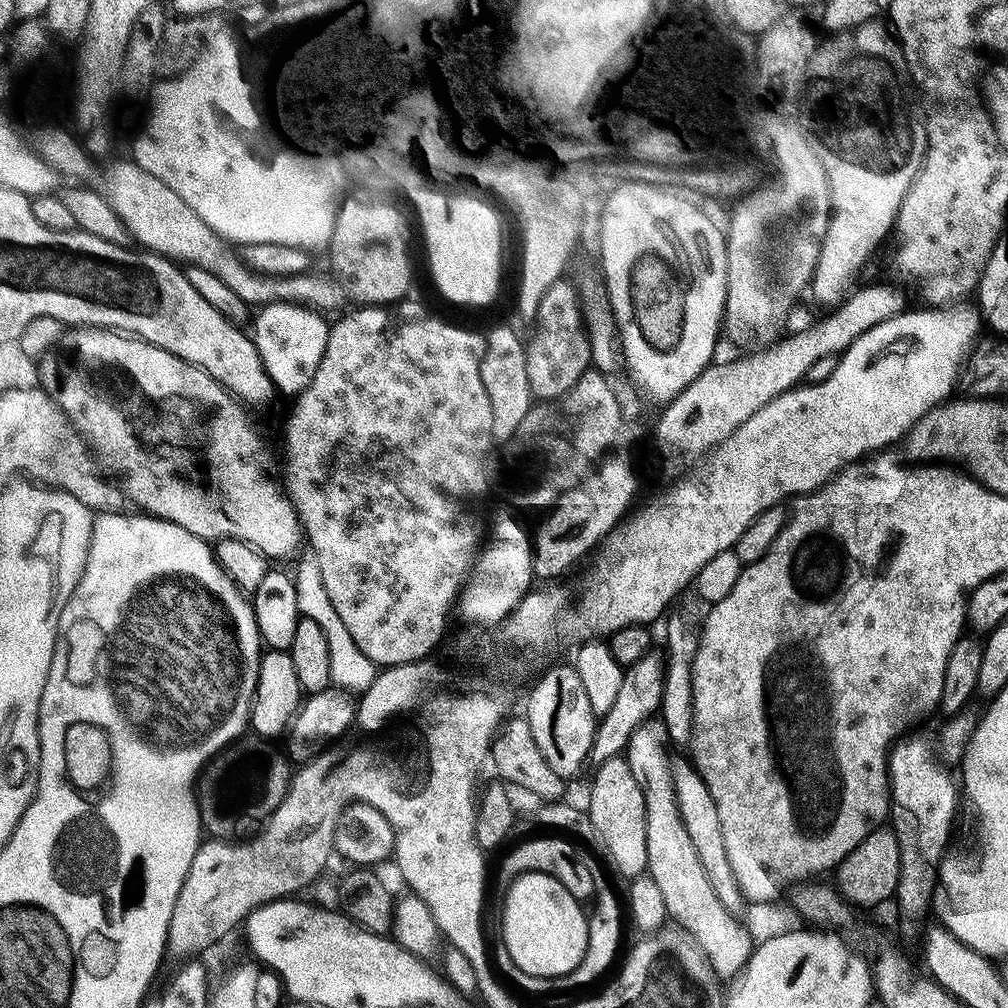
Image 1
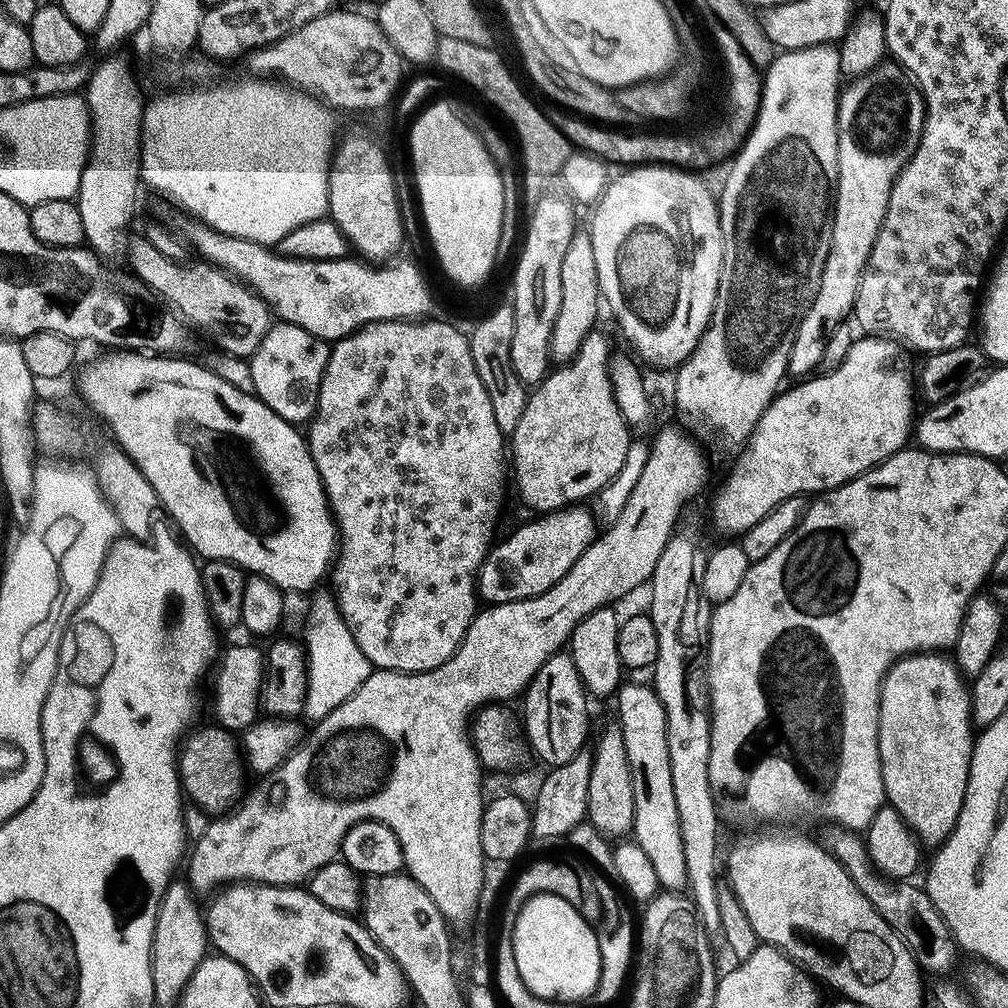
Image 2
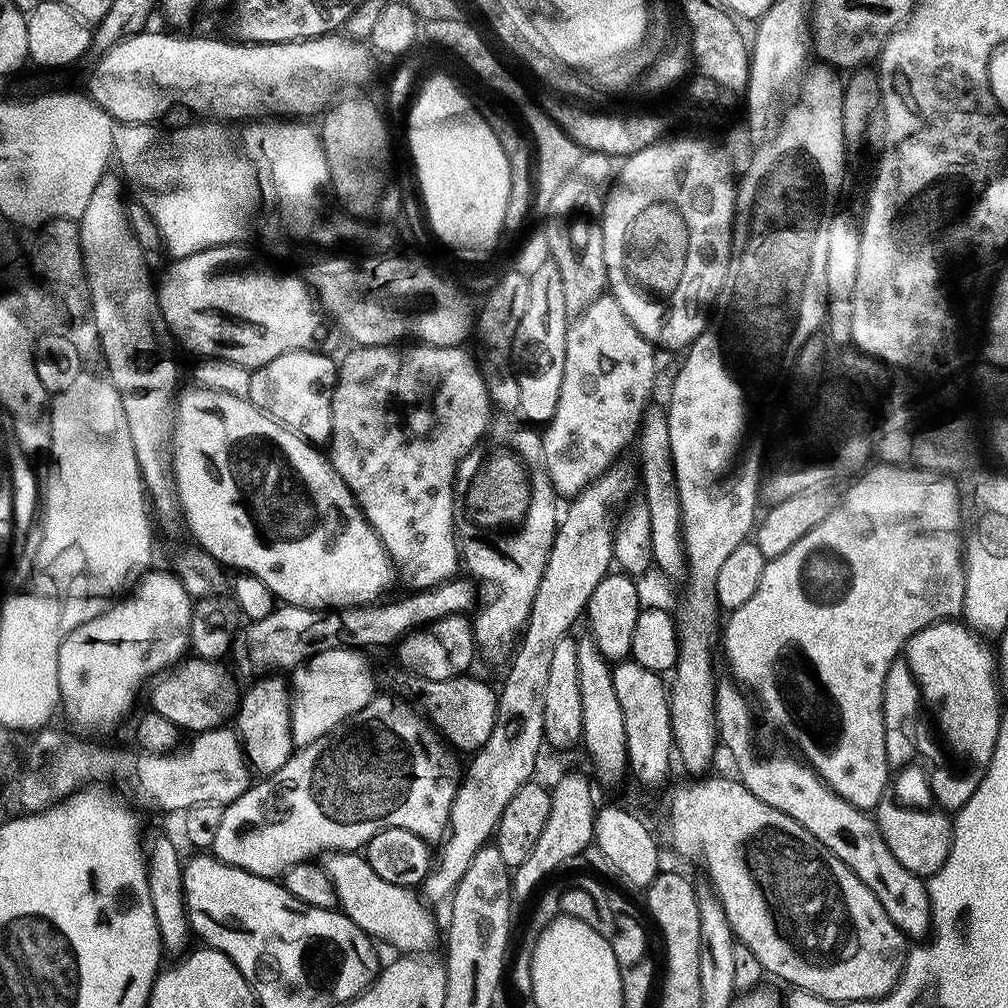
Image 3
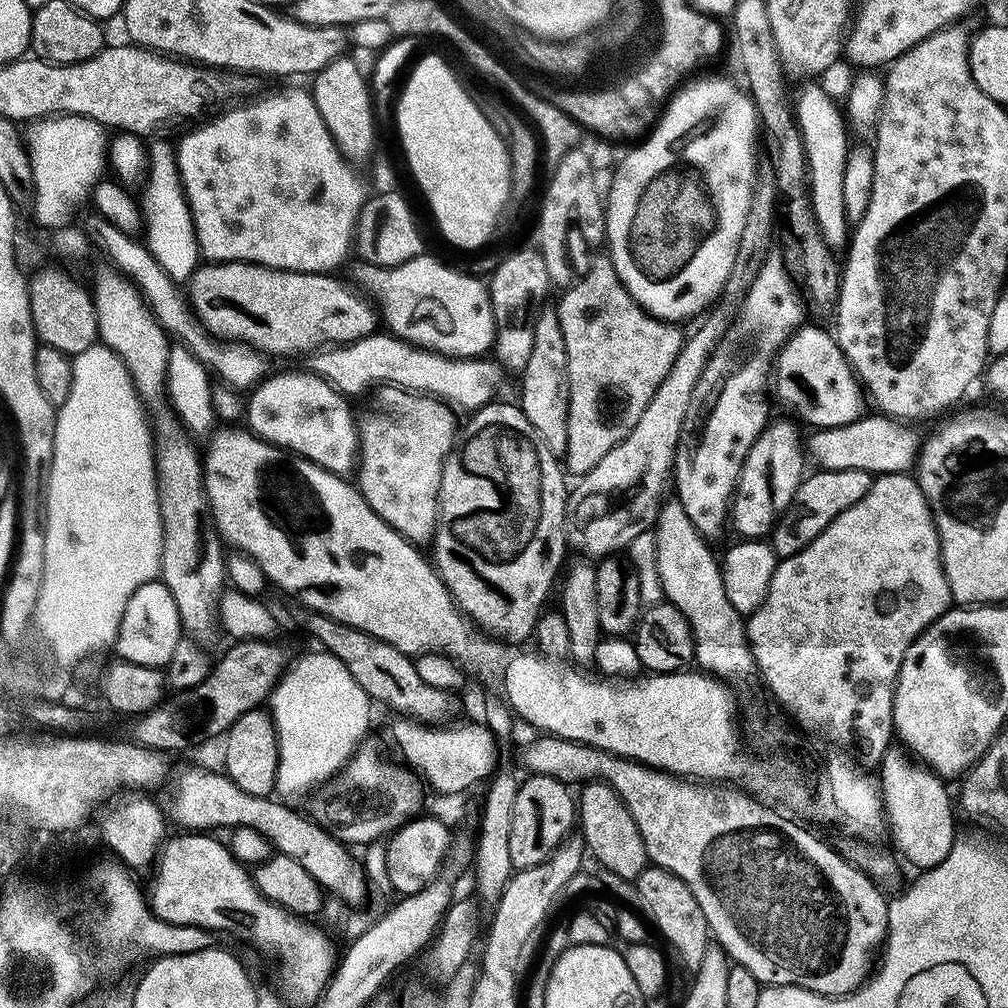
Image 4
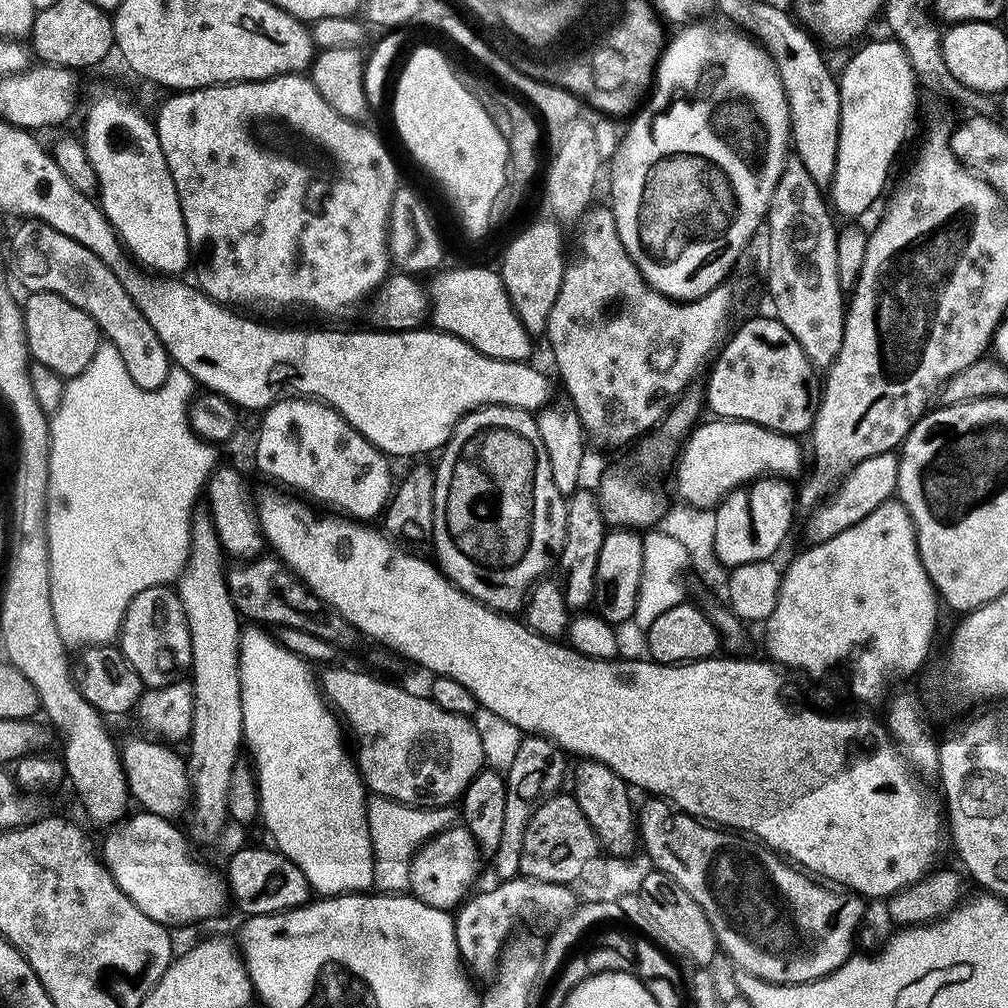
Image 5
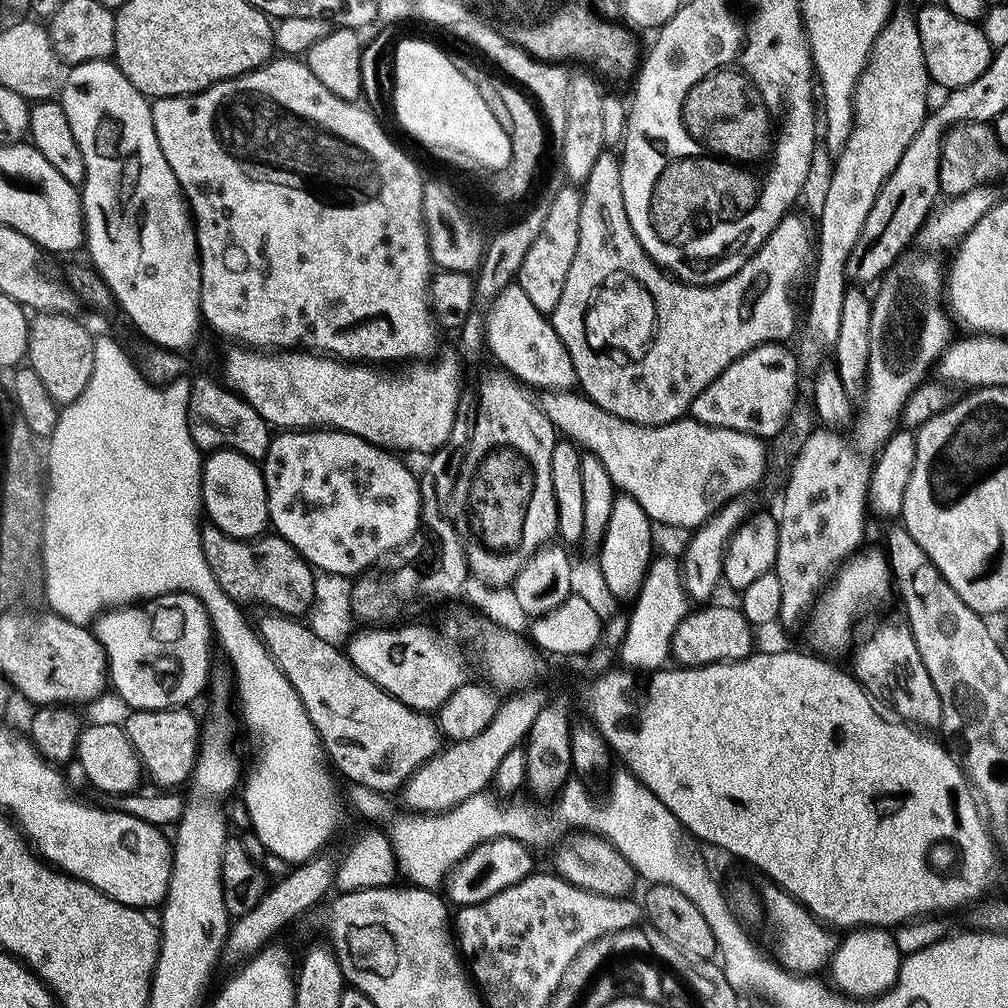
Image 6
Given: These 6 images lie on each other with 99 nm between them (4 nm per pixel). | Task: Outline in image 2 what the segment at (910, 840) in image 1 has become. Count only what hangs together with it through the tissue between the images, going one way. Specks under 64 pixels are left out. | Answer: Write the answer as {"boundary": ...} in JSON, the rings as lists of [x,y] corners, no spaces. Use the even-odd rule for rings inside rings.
{"boundary":[[[917,652],[888,669],[880,687],[878,718],[884,794],[925,849],[935,850],[944,844],[958,822],[973,743],[970,684],[951,655]]]}

